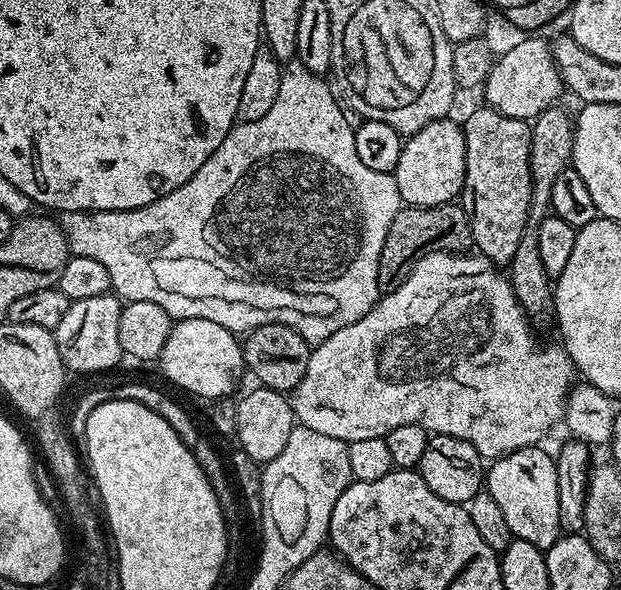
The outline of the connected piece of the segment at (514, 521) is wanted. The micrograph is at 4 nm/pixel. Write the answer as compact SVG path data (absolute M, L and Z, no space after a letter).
M539 445L517 449L494 460L485 471L485 489L497 501L512 536L540 549L553 546L561 534L555 459L543 449Z

